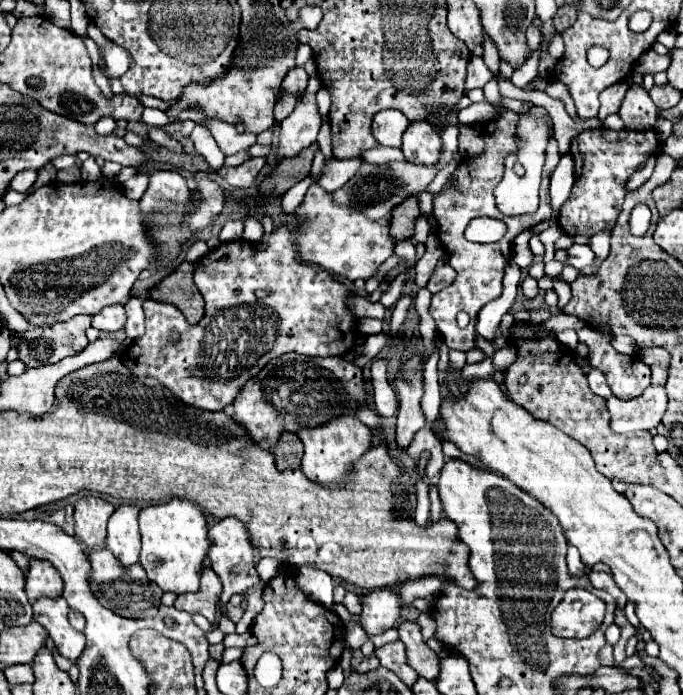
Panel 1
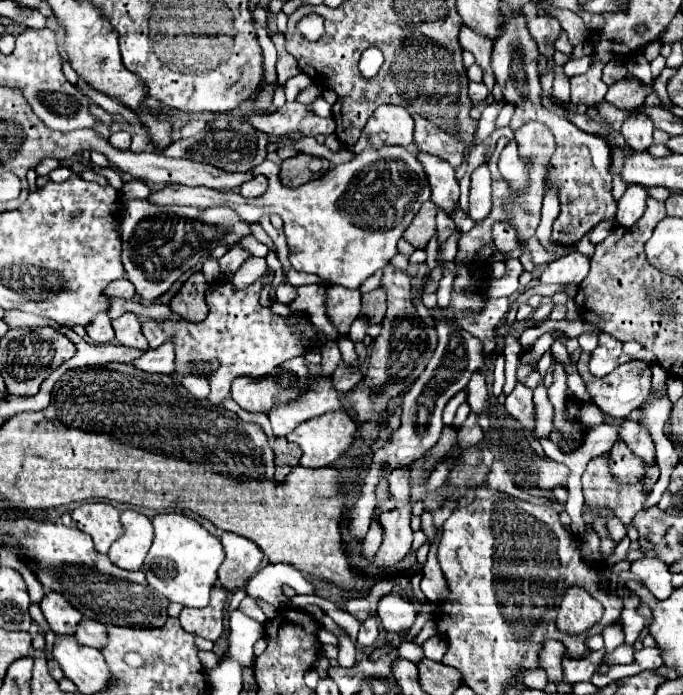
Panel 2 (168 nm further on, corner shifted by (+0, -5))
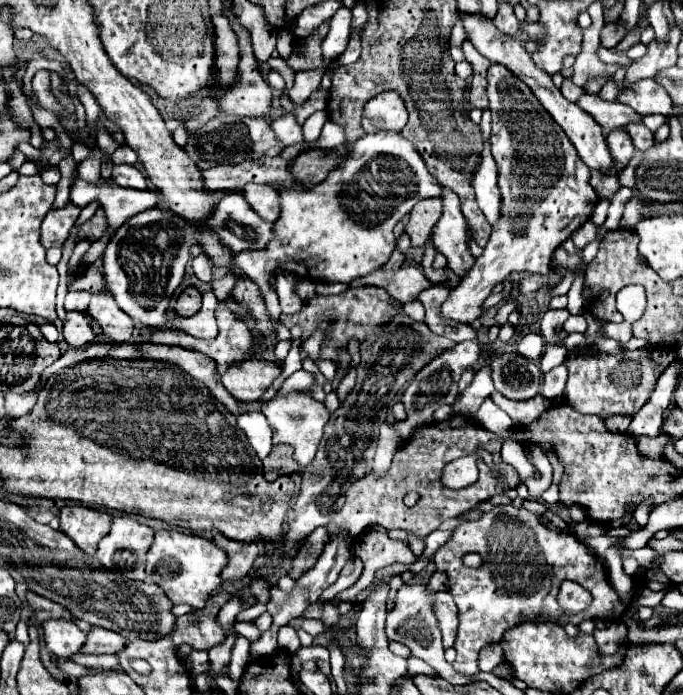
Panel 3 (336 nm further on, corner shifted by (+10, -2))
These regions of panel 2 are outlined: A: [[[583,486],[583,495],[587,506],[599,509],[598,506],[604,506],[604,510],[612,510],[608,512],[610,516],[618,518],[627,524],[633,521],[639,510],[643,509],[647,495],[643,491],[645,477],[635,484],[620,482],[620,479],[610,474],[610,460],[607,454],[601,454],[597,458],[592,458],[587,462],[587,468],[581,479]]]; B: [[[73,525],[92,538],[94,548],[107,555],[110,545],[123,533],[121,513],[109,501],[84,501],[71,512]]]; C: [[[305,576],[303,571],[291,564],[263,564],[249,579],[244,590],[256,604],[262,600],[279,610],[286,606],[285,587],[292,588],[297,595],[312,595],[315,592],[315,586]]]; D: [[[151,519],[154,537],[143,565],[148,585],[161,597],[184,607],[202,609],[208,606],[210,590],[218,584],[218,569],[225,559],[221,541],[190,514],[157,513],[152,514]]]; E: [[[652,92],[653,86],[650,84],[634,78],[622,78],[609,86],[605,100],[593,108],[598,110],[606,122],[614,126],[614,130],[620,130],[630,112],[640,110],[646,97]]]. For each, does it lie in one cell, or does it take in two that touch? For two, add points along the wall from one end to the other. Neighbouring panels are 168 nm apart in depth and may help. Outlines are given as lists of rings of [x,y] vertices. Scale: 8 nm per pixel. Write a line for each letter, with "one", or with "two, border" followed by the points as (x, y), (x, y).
A: one
B: one
C: one
D: one
E: two, border (605, 100), (617, 107), (629, 112)

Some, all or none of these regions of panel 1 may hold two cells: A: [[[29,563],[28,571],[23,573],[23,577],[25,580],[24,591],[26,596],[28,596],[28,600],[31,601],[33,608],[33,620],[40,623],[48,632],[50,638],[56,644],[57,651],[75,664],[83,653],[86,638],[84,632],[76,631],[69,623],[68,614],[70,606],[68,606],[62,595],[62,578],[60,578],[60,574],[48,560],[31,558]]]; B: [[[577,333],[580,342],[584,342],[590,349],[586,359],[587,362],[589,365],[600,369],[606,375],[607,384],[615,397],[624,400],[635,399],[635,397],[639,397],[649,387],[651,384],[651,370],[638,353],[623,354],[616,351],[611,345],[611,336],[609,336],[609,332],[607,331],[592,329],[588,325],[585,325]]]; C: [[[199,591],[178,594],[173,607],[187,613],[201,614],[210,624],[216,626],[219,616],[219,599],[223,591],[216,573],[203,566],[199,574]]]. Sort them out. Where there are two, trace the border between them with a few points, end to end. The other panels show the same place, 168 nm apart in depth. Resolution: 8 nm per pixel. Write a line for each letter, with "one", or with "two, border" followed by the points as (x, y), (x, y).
A: two, border (61, 595), (53, 598), (40, 596), (31, 602)
B: one
C: one

